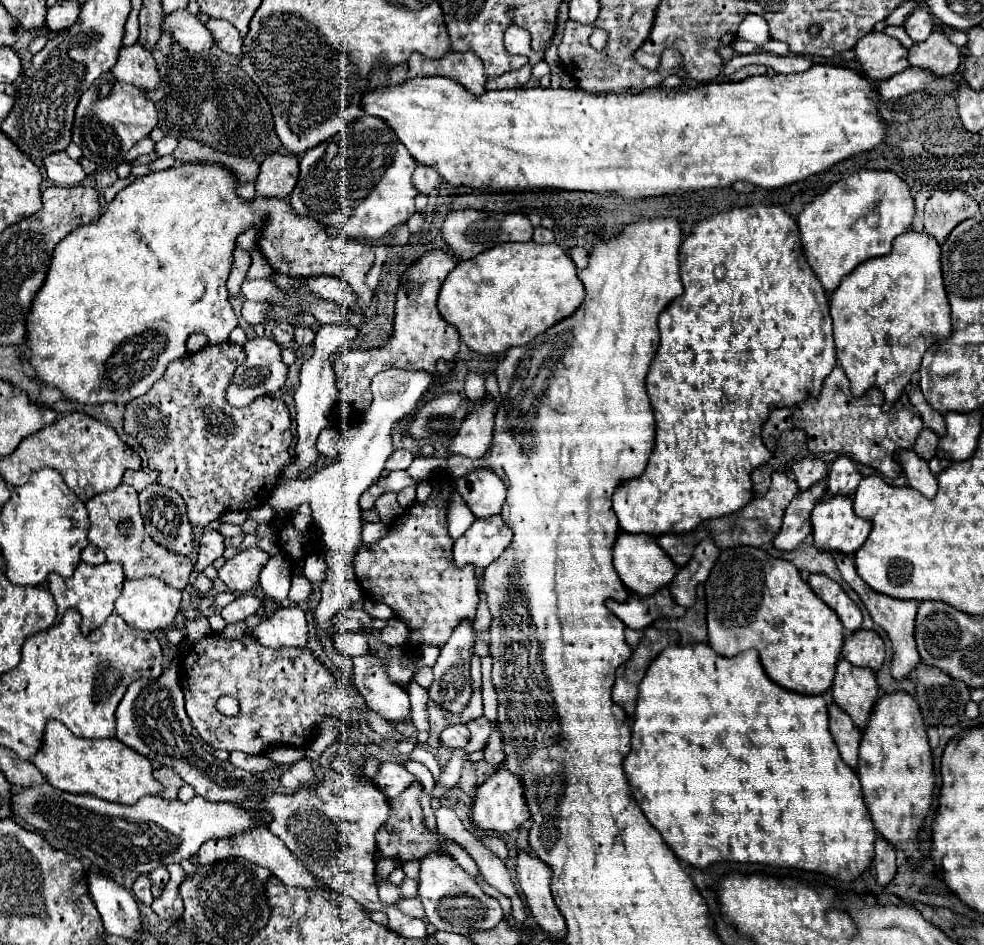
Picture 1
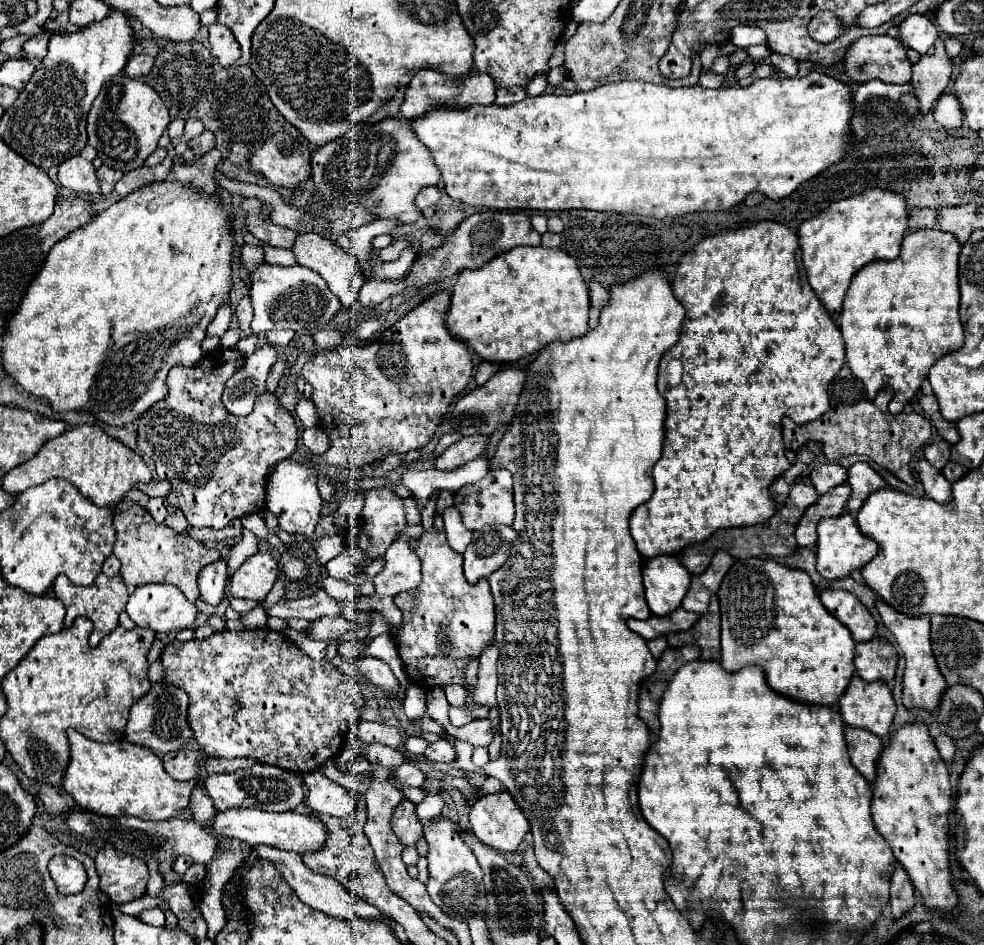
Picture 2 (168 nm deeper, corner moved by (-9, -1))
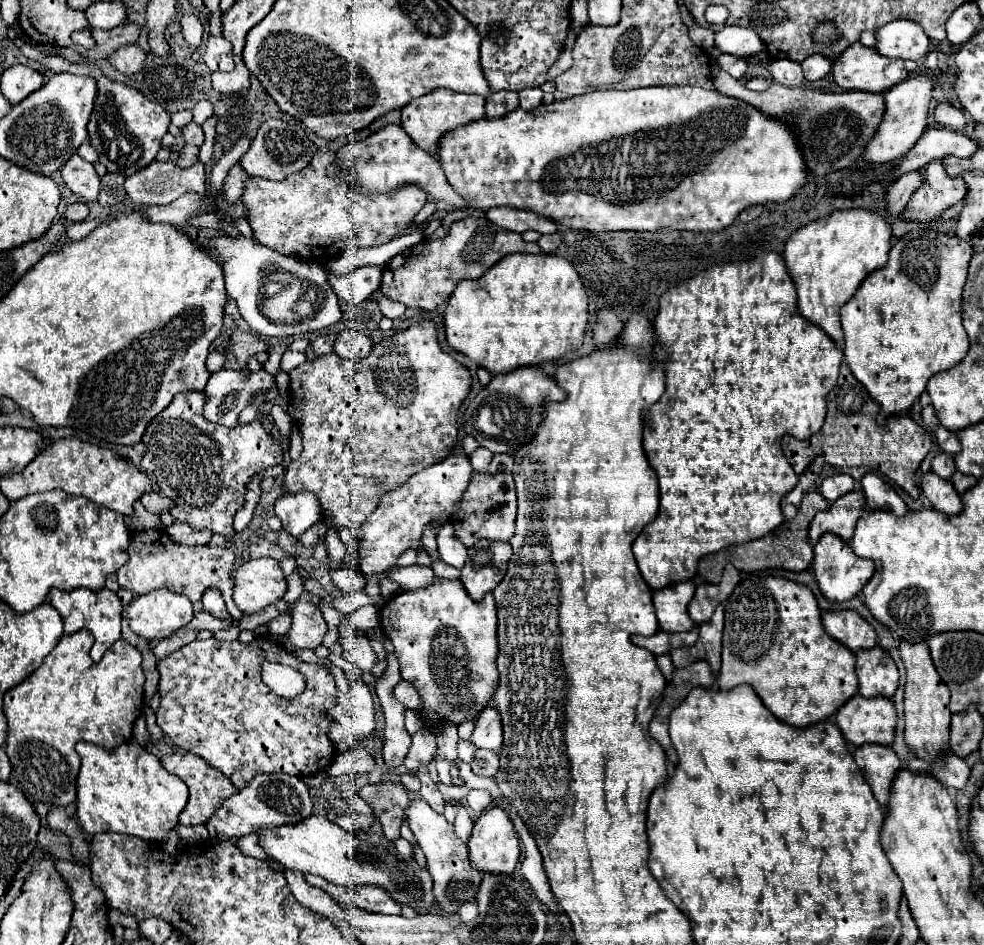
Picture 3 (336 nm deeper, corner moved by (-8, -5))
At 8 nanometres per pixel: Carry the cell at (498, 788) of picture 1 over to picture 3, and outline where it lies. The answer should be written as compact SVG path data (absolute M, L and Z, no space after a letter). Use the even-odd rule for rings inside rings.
M489 807L483 811L483 815L473 825L467 847L469 847L471 865L479 871L489 871L489 873L513 873L521 855L519 835L511 823L509 813L501 807Z

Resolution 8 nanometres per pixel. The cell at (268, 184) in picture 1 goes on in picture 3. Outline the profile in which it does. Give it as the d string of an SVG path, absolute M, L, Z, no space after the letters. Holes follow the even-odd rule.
M291 117L291 121L269 119L261 125L249 151L241 157L239 163L247 175L257 175L257 177L281 181L281 177L289 177L293 173L303 171L311 163L315 153L317 153L317 145L313 143L311 131L301 121L297 121L293 117Z

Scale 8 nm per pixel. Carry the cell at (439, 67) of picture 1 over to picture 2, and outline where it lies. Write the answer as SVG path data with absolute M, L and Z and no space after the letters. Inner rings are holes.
M422 69L414 75L414 79L408 85L404 103L400 105L400 113L404 119L412 121L418 117L424 117L426 113L430 113L436 107L452 107L452 109L466 109L470 105L492 105L494 103L494 93L496 93L496 85L494 81L484 75L484 73L472 73L468 79L464 81L452 81L448 77L444 77L442 73L430 71L430 69Z

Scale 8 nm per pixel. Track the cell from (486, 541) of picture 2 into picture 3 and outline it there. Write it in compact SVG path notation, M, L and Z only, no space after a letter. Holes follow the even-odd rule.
M487 539L469 549L469 557L461 569L461 583L473 601L481 601L487 591L493 591L499 585L507 571L511 553L509 543Z

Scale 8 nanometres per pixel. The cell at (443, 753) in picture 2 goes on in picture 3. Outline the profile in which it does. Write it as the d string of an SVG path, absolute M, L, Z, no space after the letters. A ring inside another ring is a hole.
M418 771L417 774L417 777L421 779L421 789L419 789L419 791L421 791L421 797L423 797L437 813L443 813L445 801L443 801L443 797L441 797L439 789L435 787L435 783L431 781L429 773L427 773L427 771Z

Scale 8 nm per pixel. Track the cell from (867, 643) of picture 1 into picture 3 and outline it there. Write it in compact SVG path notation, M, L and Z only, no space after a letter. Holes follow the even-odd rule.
M879 645L857 653L855 671L859 677L859 693L863 697L893 697L899 685L897 665L891 655Z

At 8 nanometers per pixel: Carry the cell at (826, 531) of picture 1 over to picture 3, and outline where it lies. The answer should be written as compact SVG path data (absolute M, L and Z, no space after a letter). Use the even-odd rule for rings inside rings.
M825 533L813 547L815 551L815 559L813 559L813 573L815 579L819 583L821 593L829 599L829 601L847 601L851 597L855 597L865 583L871 579L875 565L871 559L861 559L853 553L851 545L847 541L843 541L841 537L835 537L833 533Z

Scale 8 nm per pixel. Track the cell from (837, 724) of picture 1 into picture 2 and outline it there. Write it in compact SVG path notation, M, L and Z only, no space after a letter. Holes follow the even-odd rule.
M846 727L844 735L852 765L864 775L864 779L872 783L876 779L876 763L884 749L882 739L866 729L856 729L856 727Z

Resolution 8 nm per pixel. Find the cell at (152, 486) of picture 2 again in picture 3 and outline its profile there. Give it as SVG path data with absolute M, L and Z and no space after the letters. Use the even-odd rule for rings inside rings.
M149 491L141 497L141 503L145 505L147 511L151 513L163 513L163 511L171 511L173 507L173 501L161 493L155 493L155 491Z

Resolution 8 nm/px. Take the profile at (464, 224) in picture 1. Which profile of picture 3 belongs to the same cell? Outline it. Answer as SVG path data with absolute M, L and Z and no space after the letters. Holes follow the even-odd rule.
M477 223L477 227L461 225L451 227L449 235L439 241L421 241L419 245L399 253L383 267L381 293L399 301L405 307L433 311L449 299L461 279L479 279L491 265L509 253L541 253L537 243L527 243L519 233L491 227L489 223Z

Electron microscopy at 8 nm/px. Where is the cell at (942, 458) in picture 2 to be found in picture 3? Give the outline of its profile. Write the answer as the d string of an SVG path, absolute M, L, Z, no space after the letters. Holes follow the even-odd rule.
M937 453L933 457L933 463L931 463L931 471L935 475L939 475L941 479L949 479L955 471L955 461L953 461L953 455L949 453Z

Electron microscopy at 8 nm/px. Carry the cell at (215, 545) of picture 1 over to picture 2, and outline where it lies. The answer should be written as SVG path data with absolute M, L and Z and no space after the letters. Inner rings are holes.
M216 561L200 571L198 585L200 585L200 599L208 605L220 605L224 599L224 589L226 589L226 563Z

